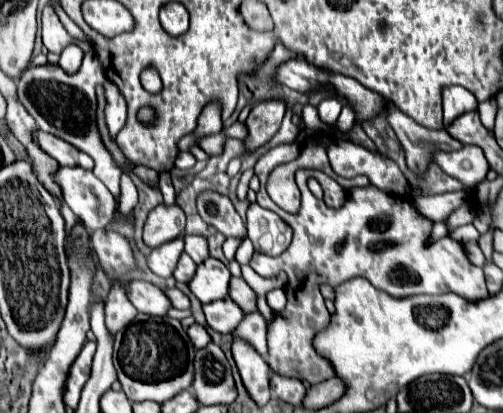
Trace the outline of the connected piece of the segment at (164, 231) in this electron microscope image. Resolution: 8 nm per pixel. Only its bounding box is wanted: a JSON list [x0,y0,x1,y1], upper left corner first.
[144,204,186,248]

